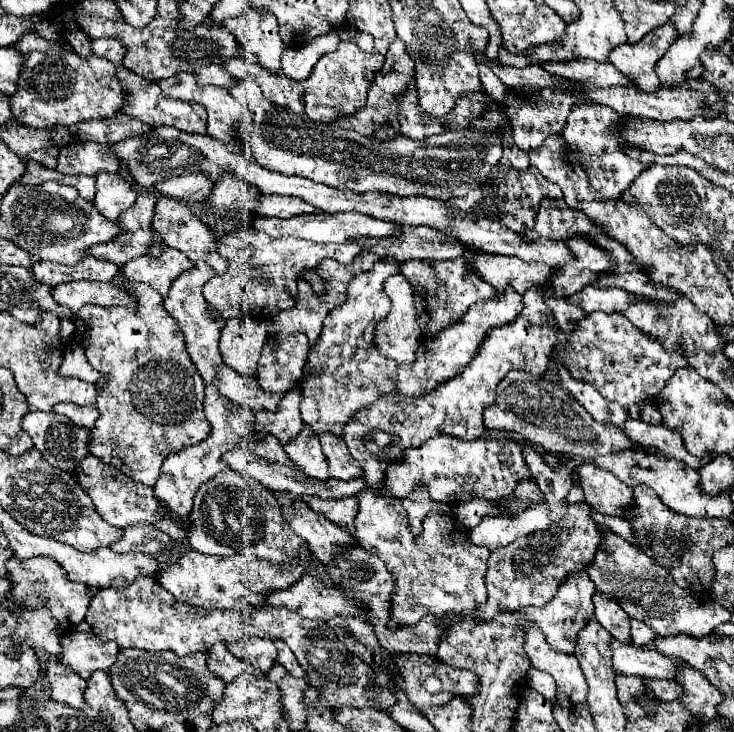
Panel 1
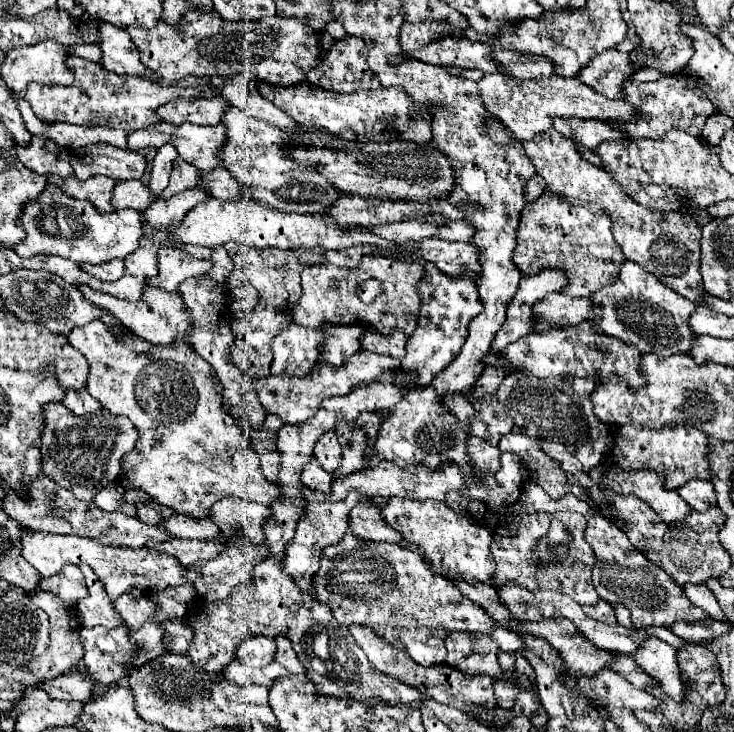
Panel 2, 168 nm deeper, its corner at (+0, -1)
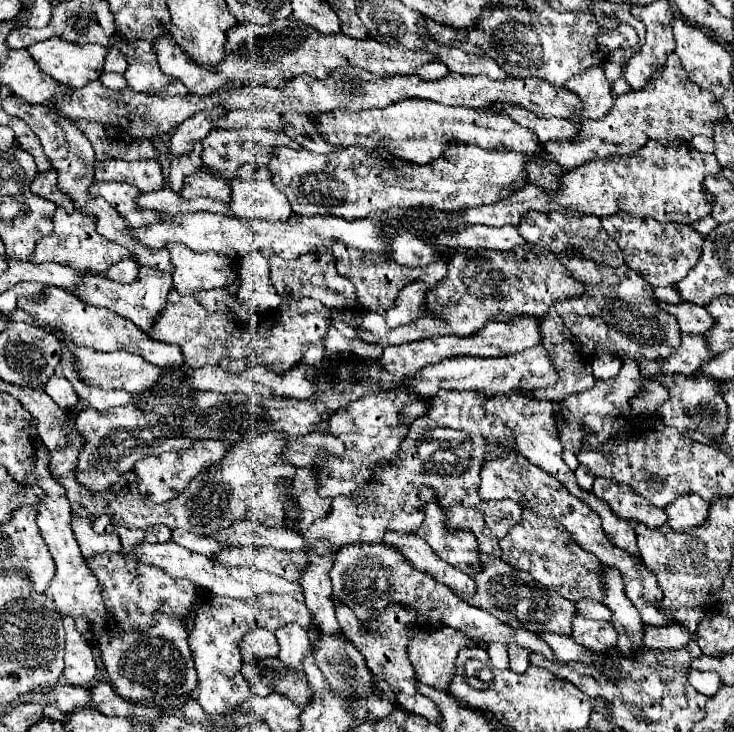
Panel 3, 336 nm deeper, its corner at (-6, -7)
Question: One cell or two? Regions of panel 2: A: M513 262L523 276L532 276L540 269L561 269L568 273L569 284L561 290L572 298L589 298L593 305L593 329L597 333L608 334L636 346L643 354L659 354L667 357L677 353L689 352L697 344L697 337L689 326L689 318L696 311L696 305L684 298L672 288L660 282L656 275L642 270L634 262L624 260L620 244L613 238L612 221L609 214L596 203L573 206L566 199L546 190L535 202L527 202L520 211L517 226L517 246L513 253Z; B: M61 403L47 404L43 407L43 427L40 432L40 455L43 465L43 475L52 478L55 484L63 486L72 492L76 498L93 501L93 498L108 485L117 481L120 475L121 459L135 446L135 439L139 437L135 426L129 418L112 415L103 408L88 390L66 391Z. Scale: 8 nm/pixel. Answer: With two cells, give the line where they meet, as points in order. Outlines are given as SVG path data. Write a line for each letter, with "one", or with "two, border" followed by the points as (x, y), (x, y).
A: two, border (624, 260), (614, 281), (595, 290), (589, 297)
B: two, border (61, 402), (71, 413), (76, 415), (93, 413), (102, 407)

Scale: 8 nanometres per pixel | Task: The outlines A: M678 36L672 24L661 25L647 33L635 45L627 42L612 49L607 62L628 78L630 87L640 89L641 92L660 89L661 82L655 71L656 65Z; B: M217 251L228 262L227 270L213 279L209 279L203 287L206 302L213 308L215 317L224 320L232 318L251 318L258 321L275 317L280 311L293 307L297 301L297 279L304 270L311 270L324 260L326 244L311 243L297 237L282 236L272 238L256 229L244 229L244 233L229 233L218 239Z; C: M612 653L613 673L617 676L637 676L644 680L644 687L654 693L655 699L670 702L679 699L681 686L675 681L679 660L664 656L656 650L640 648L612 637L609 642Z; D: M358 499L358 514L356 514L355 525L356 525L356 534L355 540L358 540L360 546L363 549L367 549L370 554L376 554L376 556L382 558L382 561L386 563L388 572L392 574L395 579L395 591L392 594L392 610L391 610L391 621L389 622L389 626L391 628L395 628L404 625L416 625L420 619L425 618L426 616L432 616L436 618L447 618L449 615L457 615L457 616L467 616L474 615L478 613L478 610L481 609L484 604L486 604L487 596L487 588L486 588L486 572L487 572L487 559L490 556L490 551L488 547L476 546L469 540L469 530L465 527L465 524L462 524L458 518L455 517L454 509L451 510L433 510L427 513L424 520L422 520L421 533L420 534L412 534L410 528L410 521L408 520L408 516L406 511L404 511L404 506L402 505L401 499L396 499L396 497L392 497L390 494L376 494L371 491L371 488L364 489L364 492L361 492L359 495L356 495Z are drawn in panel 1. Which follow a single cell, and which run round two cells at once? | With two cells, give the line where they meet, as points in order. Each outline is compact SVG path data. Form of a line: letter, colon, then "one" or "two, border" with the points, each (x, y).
A: one
B: one
C: two, border (643, 678), (651, 676), (674, 679)
D: one

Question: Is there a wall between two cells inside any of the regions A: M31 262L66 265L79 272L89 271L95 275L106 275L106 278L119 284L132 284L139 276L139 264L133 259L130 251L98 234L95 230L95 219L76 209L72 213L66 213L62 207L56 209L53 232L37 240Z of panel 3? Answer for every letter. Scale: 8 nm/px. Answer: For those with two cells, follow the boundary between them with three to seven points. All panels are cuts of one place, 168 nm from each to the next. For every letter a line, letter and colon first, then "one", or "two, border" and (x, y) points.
A: two, border (132, 258), (125, 257), (119, 260), (105, 274)

